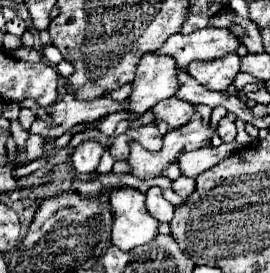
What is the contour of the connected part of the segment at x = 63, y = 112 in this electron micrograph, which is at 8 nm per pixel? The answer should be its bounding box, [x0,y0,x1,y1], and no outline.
[28,94,126,138]

